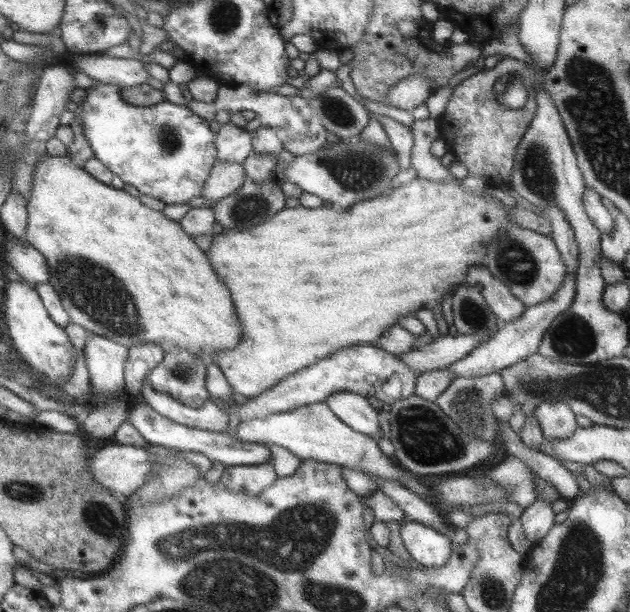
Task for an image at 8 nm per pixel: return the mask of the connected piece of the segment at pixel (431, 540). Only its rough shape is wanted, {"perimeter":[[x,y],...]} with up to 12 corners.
{"perimeter":[[406,520],[399,535],[410,557],[424,567],[442,567],[449,537]]}

